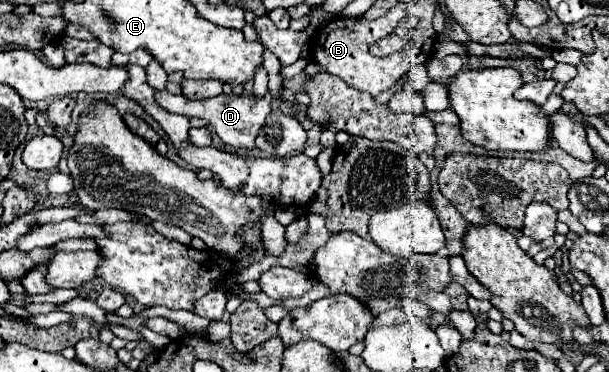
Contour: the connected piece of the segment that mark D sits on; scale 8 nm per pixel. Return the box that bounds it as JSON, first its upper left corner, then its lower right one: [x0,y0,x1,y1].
[155,91,273,149]

